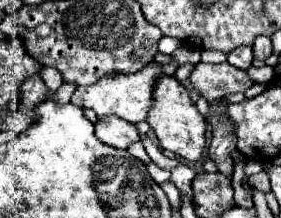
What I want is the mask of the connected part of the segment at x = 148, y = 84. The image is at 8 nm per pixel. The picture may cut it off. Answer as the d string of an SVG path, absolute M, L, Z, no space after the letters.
M150 63L144 69L140 69L138 73L132 75L118 75L118 77L102 77L100 81L96 81L90 87L76 87L72 101L76 105L82 105L86 109L92 109L98 117L106 117L106 115L116 115L128 123L138 123L144 121L148 109L150 109L150 93L154 87L154 81L162 75L160 65L158 63Z

